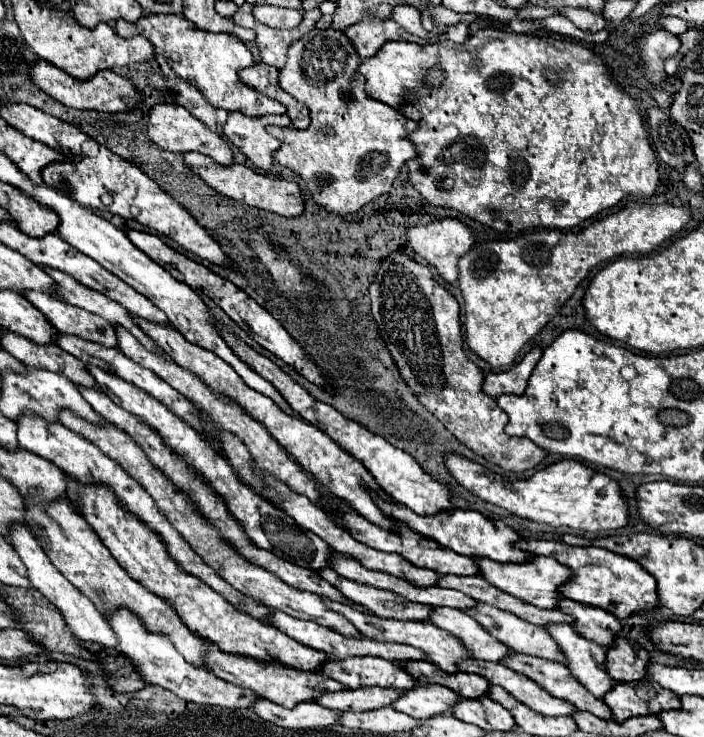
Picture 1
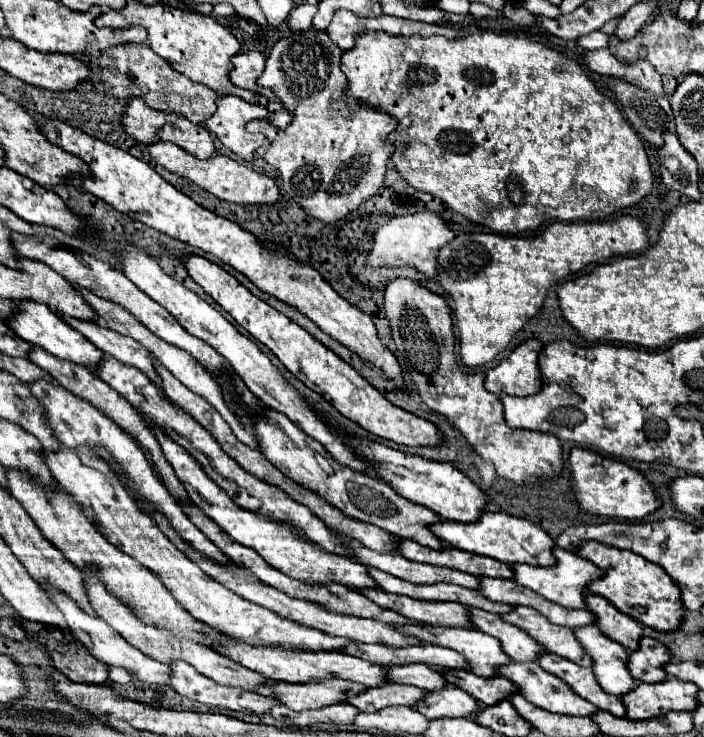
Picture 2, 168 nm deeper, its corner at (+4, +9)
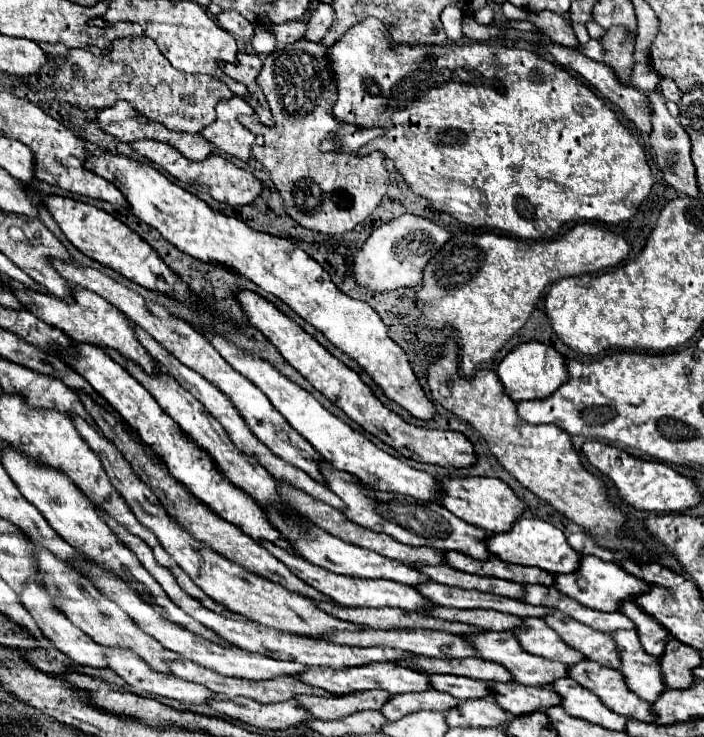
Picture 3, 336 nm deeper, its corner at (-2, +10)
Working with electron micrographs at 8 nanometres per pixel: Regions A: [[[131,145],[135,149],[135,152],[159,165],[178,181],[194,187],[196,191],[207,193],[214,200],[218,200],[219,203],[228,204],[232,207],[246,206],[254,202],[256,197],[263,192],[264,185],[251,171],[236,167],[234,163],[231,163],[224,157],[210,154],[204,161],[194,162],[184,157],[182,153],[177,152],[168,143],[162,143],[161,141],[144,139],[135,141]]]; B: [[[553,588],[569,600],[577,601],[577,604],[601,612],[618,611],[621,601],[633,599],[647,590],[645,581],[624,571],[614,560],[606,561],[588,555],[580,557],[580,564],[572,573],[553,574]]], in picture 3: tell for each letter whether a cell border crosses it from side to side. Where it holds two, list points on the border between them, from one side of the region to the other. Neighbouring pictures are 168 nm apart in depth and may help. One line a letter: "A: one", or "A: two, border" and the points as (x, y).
A: one
B: one

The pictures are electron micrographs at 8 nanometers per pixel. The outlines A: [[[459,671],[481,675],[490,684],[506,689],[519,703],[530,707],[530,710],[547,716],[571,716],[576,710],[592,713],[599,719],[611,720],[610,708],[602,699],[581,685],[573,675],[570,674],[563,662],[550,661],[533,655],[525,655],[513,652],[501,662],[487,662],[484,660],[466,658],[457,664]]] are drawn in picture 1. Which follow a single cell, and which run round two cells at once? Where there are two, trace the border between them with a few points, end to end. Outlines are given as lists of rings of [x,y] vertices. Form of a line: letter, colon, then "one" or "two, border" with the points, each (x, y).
A: two, border (500, 663), (526, 674), (552, 695), (567, 700), (576, 709)

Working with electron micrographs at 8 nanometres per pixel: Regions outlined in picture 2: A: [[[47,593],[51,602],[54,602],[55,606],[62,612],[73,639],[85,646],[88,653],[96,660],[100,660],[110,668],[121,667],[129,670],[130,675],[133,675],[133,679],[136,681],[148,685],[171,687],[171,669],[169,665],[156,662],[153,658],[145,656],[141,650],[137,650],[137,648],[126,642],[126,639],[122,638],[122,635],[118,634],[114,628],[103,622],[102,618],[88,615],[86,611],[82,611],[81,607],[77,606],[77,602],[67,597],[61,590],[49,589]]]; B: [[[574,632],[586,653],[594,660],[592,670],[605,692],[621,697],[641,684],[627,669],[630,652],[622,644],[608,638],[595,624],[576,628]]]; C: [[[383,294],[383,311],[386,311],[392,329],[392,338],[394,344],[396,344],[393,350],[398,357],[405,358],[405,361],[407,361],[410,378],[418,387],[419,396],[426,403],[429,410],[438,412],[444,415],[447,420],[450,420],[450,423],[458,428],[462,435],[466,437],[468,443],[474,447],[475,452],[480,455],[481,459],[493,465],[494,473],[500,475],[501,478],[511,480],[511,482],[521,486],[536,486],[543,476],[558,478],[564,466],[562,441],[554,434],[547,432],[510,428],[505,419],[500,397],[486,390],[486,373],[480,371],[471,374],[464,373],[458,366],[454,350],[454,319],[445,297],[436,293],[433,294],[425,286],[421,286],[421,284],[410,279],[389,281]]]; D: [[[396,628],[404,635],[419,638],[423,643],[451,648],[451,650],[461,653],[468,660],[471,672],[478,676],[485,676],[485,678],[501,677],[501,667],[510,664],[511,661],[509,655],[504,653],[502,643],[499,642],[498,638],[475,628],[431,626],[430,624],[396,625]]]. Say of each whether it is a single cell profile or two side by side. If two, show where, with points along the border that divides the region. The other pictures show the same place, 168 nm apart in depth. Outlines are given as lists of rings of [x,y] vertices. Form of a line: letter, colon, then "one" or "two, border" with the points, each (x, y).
A: one
B: one
C: one
D: one

